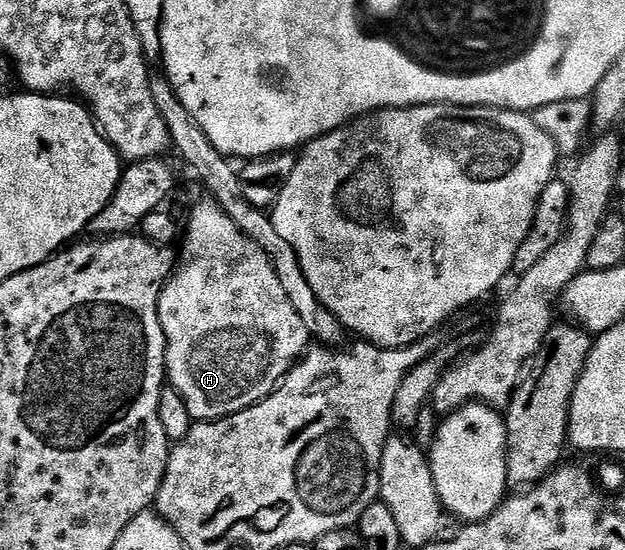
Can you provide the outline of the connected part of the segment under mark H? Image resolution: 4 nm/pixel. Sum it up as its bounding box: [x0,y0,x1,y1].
[159,199,308,422]

